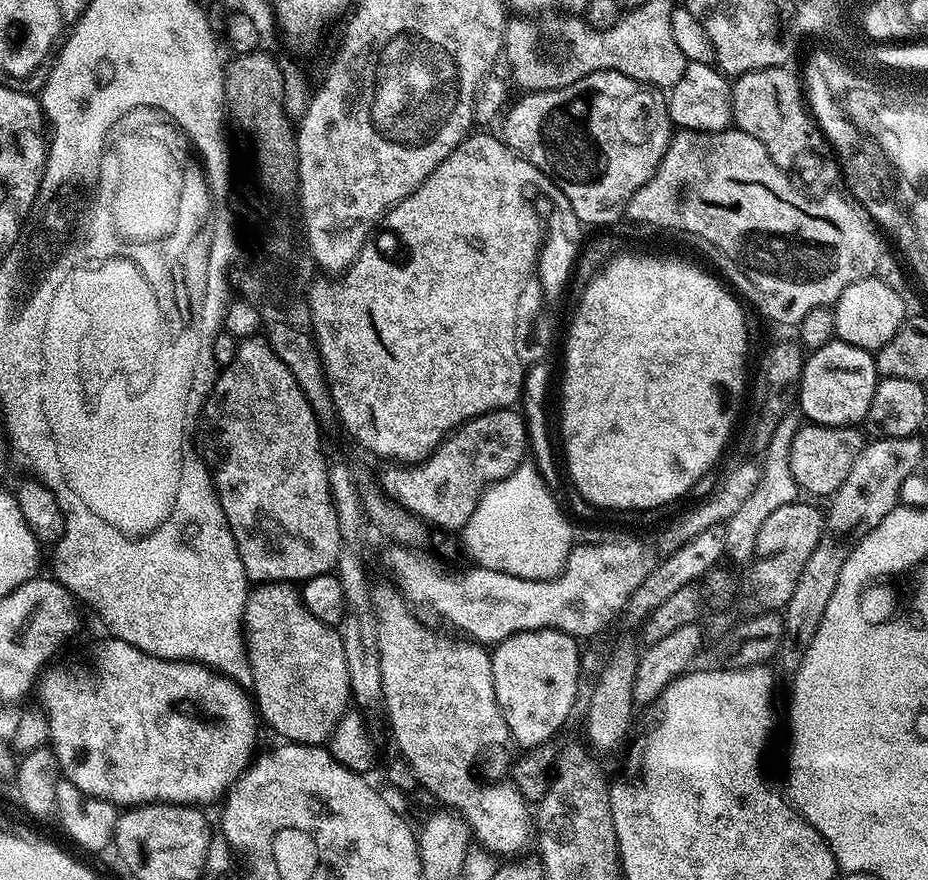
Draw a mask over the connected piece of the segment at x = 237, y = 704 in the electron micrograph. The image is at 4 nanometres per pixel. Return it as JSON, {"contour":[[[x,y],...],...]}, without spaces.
{"contour":[[[107,638],[92,652],[92,661],[89,662],[88,668],[51,668],[52,666],[45,667],[42,675],[38,680],[38,687],[40,686],[40,704],[43,715],[48,721],[48,738],[47,743],[50,745],[50,752],[58,765],[58,772],[61,777],[70,782],[74,782],[74,786],[78,786],[78,790],[82,790],[87,796],[96,796],[99,800],[109,800],[111,804],[117,806],[139,806],[141,804],[186,804],[189,806],[205,806],[211,800],[219,801],[221,797],[227,793],[228,789],[240,779],[243,772],[248,769],[248,765],[252,763],[254,759],[254,753],[256,748],[256,720],[258,724],[258,712],[254,707],[253,701],[250,699],[249,693],[244,692],[237,681],[232,680],[229,676],[221,676],[217,674],[213,669],[209,668],[206,664],[197,664],[194,660],[163,660],[157,656],[151,656],[146,654],[142,650],[138,650],[134,646],[130,646],[126,642],[117,640],[115,638]]]}

